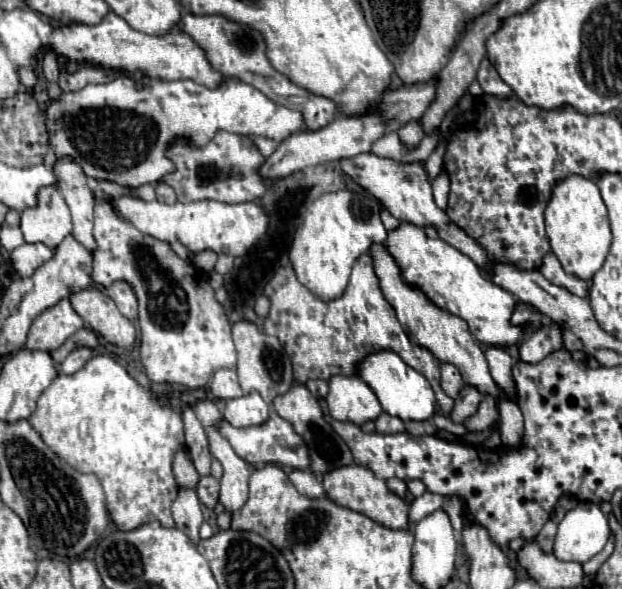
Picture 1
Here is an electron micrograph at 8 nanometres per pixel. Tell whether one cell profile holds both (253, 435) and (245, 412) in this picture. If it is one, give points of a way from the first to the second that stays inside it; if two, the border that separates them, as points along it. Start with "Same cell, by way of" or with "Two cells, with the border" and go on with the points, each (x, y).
Two cells, with the border (223, 419), (226, 419), (236, 428), (257, 426), (266, 422), (271, 409)

